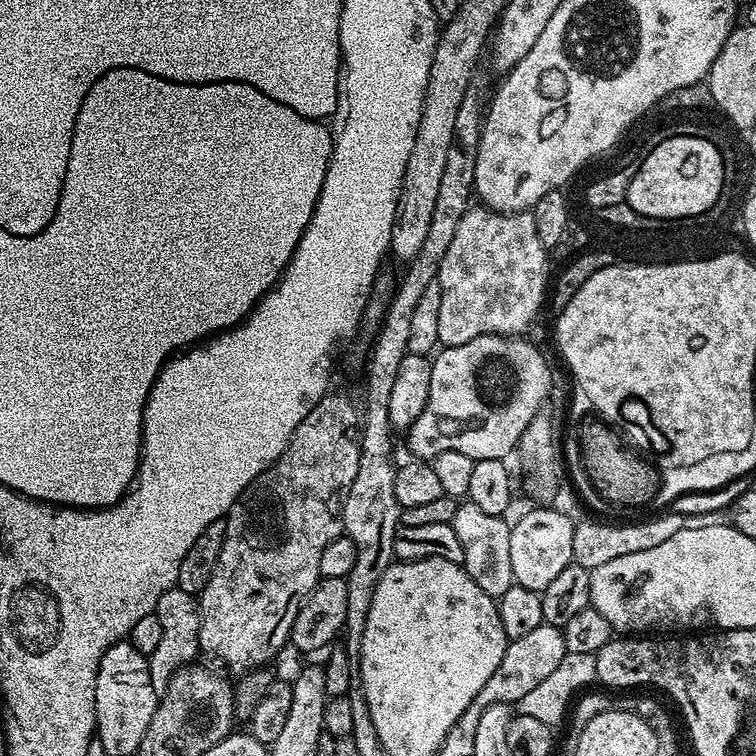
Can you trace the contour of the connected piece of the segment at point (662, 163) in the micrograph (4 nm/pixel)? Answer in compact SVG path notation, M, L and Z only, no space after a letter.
M670 140L649 156L642 170L633 171L628 194L641 212L673 216L699 212L725 191L724 156L716 149L717 141Z

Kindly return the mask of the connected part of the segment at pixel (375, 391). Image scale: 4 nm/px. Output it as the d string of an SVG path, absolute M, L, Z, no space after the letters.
M452 166L450 170L442 173L442 183L438 190L438 203L434 206L434 218L430 218L430 234L426 234L426 242L422 242L422 250L418 252L415 259L410 262L408 273L404 278L399 279L398 287L389 303L388 310L382 321L382 327L379 329L376 338L376 346L372 350L372 358L368 364L368 390L366 390L366 400L385 400L390 402L390 389L394 386L394 374L398 374L398 366L402 358L409 354L408 341L410 339L410 322L414 315L414 308L421 301L422 294L428 289L429 283L436 280L436 275L440 272L440 263L454 239L454 234L458 231L458 222L462 222L462 214L466 214L474 200L474 189L476 183L474 178L468 178L468 170L460 170L458 166Z

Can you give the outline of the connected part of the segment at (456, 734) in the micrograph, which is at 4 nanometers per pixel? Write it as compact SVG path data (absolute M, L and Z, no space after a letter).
M540 624L521 638L509 641L498 669L494 670L494 674L463 711L458 722L450 728L447 736L452 736L452 740L474 740L484 709L494 704L515 705L528 691L534 690L562 662L567 653L563 629L554 627L553 624Z

